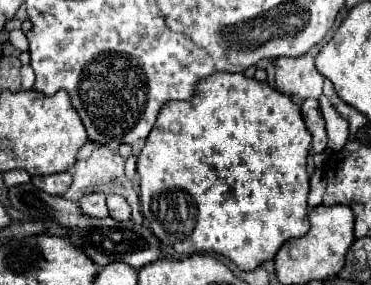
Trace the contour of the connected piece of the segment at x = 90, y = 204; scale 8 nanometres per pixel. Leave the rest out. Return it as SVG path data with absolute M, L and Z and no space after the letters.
M103 193L85 195L85 199L81 199L77 205L85 217L107 217L107 205Z

